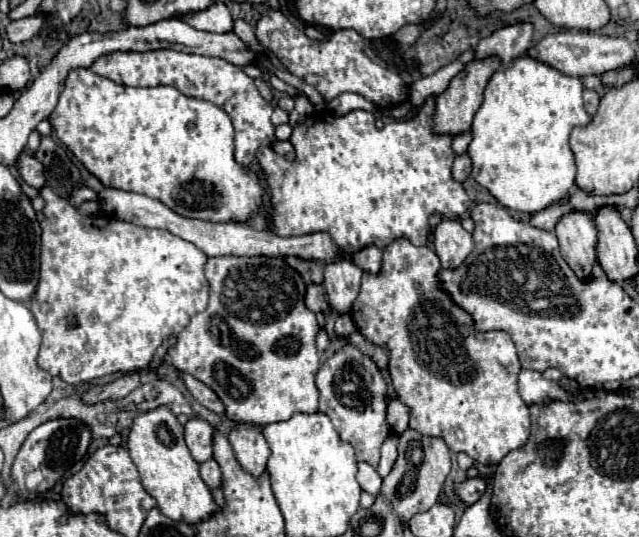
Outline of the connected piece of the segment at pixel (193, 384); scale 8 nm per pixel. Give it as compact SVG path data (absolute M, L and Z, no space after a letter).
M182 374L182 380L184 380L184 386L188 388L188 392L202 404L206 406L208 410L216 412L216 414L224 414L224 404L220 402L220 398L208 388L204 386L200 380L196 380L194 376L190 374Z

